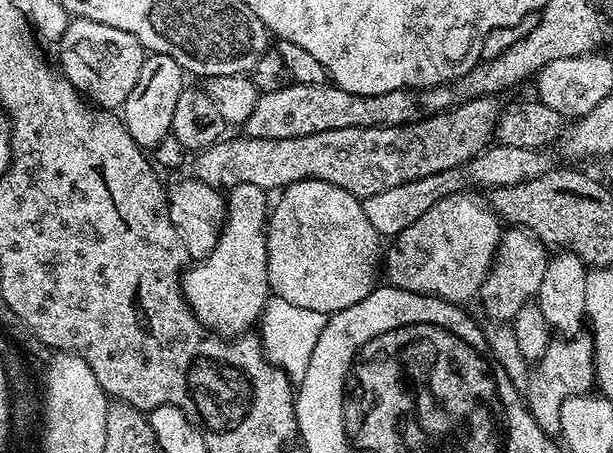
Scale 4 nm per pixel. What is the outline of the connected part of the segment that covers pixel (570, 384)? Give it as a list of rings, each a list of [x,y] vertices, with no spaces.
[[[575,335],[567,339],[556,339],[528,374],[526,404],[534,415],[538,427],[549,435],[560,432],[560,405],[567,397],[589,392],[596,380],[596,356],[592,353],[592,338]]]

